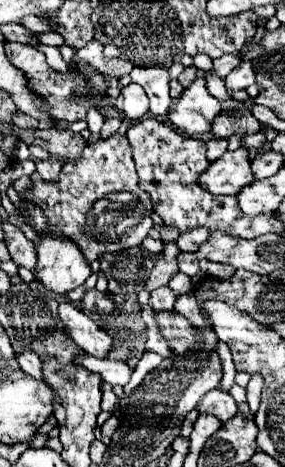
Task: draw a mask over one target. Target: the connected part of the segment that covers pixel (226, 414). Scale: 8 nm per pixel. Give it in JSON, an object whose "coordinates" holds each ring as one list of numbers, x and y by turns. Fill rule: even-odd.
{"coordinates":[[215,388,215,390,209,390,201,400,199,400,199,406,197,406,199,412,205,412,205,414,213,414,217,416,221,422,227,422,235,416,237,412,237,404,233,400,231,394,225,394,223,390]]}

